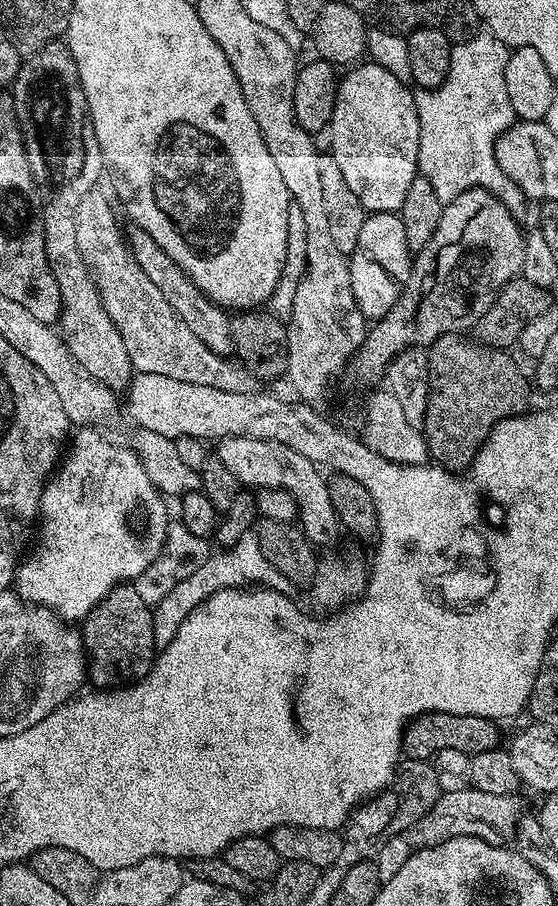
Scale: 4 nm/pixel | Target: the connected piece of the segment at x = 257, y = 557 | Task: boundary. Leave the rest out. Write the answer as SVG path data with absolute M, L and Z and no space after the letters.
M254 530L242 534L238 538L238 542L230 549L211 553L209 558L198 566L194 574L190 574L188 578L178 582L172 591L154 607L152 621L154 622L157 647L161 649L168 644L175 643L175 638L182 622L198 605L211 599L213 594L220 592L224 588L239 588L250 585L269 587L276 592L291 596L295 595L298 590L297 585L292 584L285 575L279 574L278 570L274 570L270 562L267 561Z

